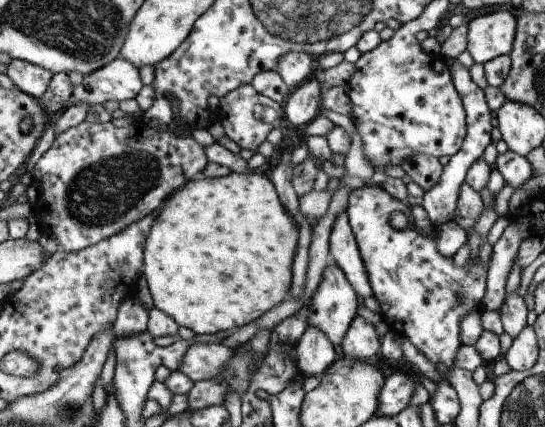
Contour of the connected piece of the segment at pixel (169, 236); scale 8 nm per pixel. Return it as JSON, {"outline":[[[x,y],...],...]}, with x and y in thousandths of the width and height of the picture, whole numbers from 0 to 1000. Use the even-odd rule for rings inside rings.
{"outline":[[[418,405],[411,415],[363,415],[349,424],[338,440],[325,445],[297,480],[286,522],[272,550],[270,574],[264,578],[264,644],[272,665],[284,721],[301,728],[334,766],[345,766],[354,782],[391,782],[404,775],[422,775],[429,766],[461,759],[477,738],[490,733],[503,714],[512,714],[528,689],[532,670],[532,630],[536,602],[543,590],[547,567],[547,532],[543,513],[536,513],[525,489],[514,480],[501,431],[481,405]]]}

